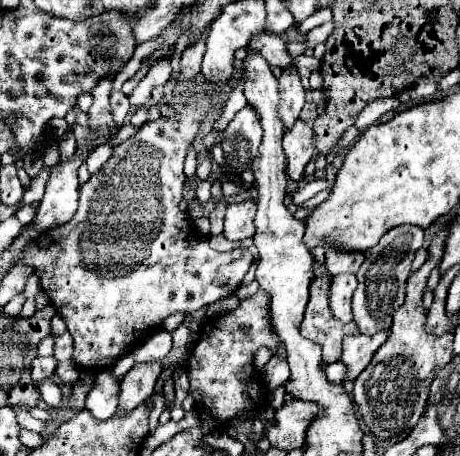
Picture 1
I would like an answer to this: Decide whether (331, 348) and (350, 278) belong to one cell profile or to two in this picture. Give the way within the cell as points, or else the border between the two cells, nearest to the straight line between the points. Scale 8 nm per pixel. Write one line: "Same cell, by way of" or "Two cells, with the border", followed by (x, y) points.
Two cells, with the border (332, 276), (329, 292), (329, 306), (332, 315), (344, 323), (351, 323), (353, 320)

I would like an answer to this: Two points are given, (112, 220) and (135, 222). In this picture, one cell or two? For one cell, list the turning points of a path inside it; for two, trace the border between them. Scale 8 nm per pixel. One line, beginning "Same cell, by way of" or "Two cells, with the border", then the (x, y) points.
Same cell, by way of (124, 217)

